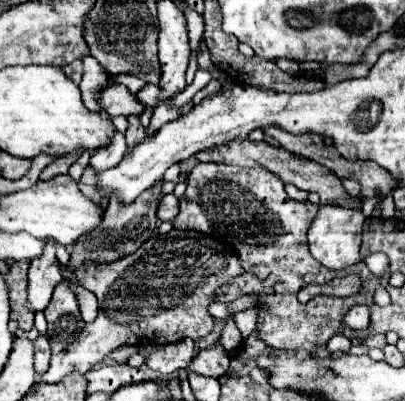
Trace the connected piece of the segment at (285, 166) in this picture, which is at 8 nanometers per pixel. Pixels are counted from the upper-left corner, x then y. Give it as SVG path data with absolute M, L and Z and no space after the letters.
M234 140L234 142L228 142L228 144L220 144L220 146L214 146L214 148L208 148L208 150L200 150L196 154L196 158L200 162L226 162L226 164L236 164L236 166L264 166L268 168L270 172L274 172L282 182L292 182L296 188L300 190L306 190L306 192L316 192L320 196L320 202L322 204L340 204L340 206L346 206L346 208L362 208L362 198L354 198L350 196L344 186L342 186L342 180L332 174L328 168L312 162L312 160L296 160L294 154L290 154L288 150L284 148L274 148L270 144L266 144L264 140L262 142L248 142L248 140Z

